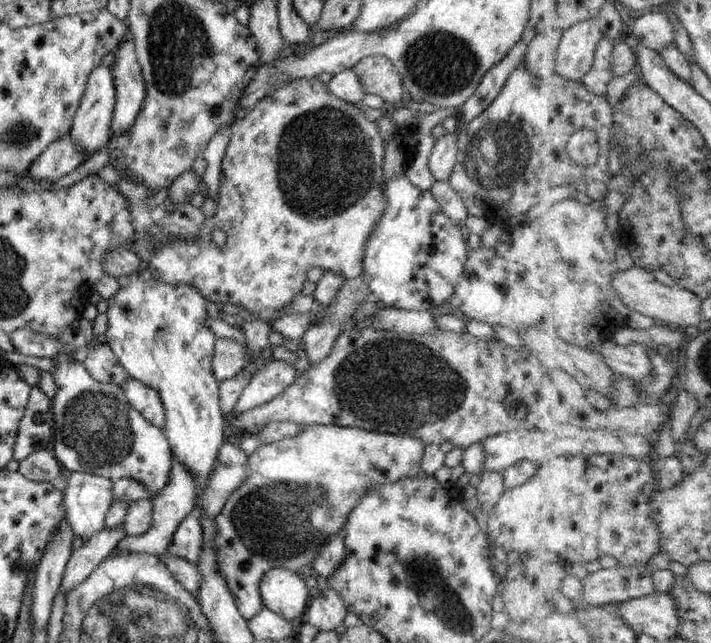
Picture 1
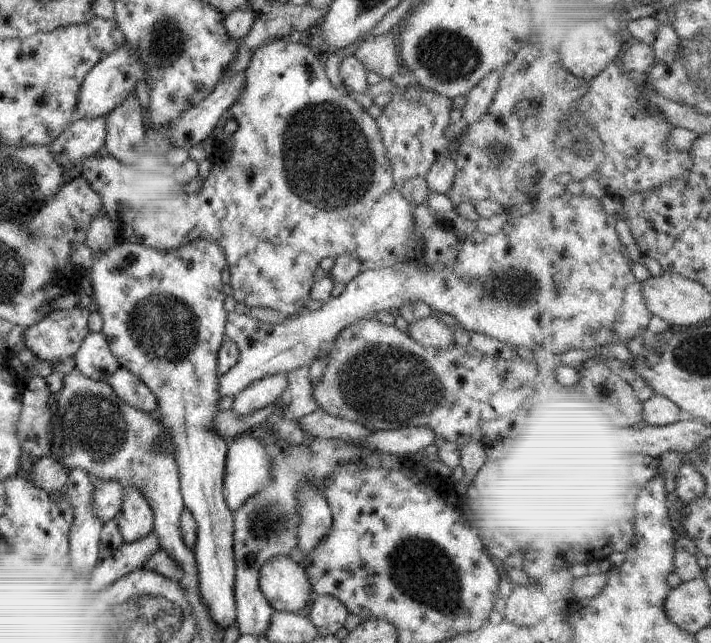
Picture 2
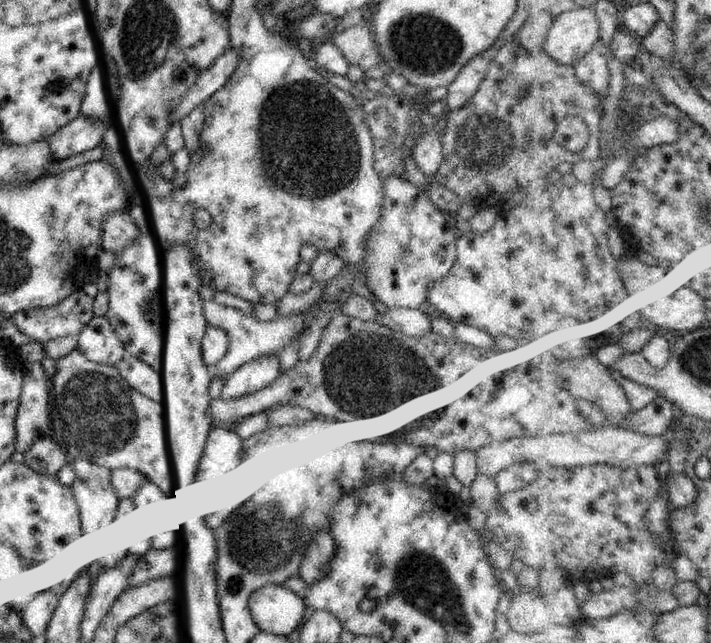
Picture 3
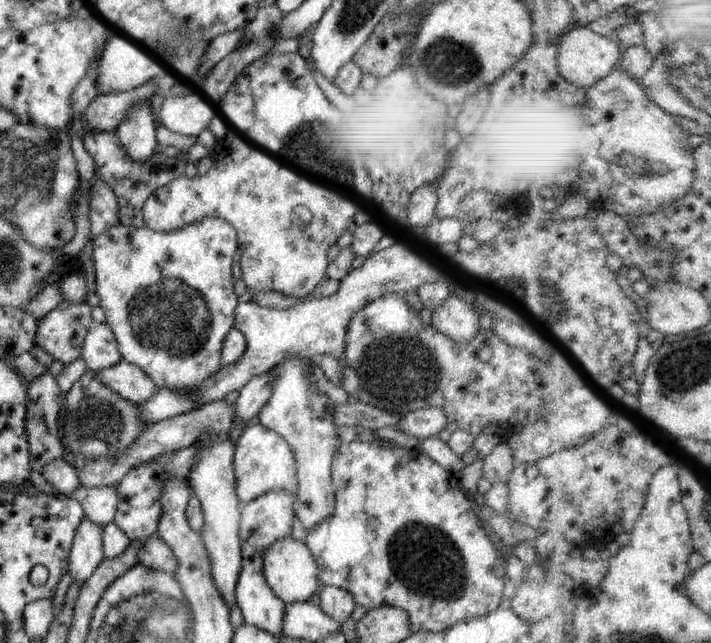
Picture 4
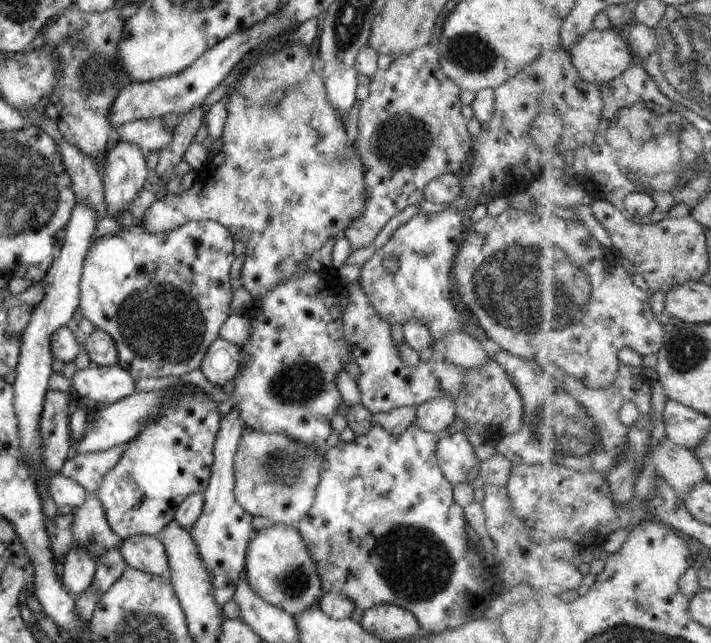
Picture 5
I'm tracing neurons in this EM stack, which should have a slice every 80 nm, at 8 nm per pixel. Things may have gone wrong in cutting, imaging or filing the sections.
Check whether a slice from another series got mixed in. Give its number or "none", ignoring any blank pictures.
none

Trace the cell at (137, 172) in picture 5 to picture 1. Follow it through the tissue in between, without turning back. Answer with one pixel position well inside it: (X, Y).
(129, 87)

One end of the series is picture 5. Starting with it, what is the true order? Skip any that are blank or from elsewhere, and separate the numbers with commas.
5, 4, 2, 3, 1

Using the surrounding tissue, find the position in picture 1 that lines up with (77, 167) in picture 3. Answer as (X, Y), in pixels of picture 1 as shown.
(71, 183)

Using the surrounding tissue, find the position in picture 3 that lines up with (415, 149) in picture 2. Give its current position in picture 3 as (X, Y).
(401, 136)

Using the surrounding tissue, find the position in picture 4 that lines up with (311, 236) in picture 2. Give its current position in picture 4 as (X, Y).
(323, 220)

